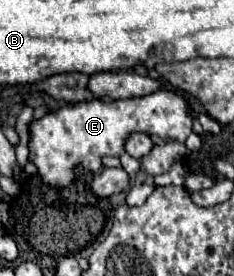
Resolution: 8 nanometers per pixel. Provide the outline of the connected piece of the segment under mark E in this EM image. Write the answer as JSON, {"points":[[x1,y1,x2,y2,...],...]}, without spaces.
{"points":[[157,89,145,97,131,97,105,103,101,99,83,101,77,105,65,105,57,113,45,115,41,121,29,125,29,159,37,165,39,175,45,183,65,187,73,181,73,169,79,165,85,171,99,173,101,157,119,157,125,153,123,145,129,133,147,133,161,139,185,141,191,135,193,117,189,113,189,103,175,89]]}

